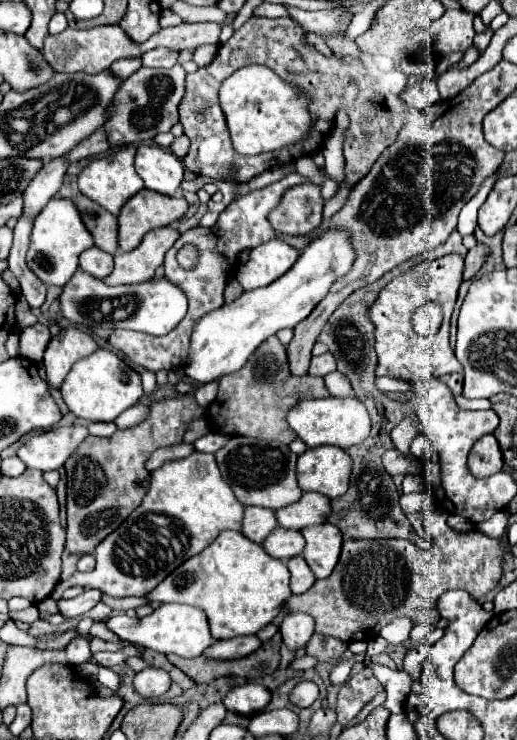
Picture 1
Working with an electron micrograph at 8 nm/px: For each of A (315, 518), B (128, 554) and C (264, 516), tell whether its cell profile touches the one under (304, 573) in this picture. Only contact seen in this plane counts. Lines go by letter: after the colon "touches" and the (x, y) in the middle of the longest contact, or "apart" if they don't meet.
A: apart
B: apart
C: apart

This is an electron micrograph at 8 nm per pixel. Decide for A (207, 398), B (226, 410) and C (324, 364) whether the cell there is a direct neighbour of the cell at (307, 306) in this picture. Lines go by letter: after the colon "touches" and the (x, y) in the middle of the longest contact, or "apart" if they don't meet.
A: touches (208, 382)
B: touches (248, 358)
C: apart

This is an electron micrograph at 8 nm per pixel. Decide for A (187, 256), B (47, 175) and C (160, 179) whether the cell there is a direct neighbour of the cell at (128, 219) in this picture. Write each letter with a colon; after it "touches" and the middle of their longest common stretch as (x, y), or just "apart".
A: apart
B: apart
C: touches (159, 192)

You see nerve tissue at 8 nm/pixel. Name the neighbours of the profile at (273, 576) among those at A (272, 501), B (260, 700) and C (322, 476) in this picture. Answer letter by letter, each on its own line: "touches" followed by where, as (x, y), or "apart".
A: apart
B: apart
C: apart

